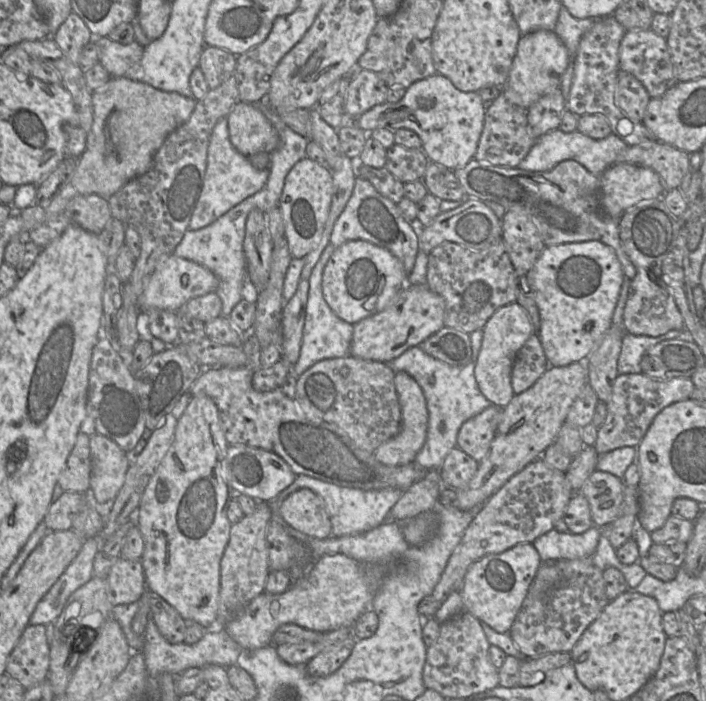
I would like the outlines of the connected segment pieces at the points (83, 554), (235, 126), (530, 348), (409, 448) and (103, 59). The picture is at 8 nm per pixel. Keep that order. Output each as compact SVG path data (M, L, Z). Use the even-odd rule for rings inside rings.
M101 534L84 540L78 555L36 605L29 625L53 625L70 595L93 578L94 558L103 539Z
M238 101L227 115L228 131L231 144L246 157L259 152L271 153L279 145L279 136L266 116L253 104Z
M534 333L520 348L513 363L511 385L514 394L530 388L549 367L539 337Z
M403 371L395 374L394 384L401 407L401 428L396 436L381 444L373 453L377 461L392 467L407 465L415 461L416 455L426 441L428 428L428 410L420 385Z
M92 35L91 42L96 45L99 62L112 77L126 76L129 69L141 60L144 52L144 46L136 41L133 41L128 45L123 45L109 39L108 37L94 37Z

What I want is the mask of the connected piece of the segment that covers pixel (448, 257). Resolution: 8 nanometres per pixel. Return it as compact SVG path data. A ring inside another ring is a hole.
M503 238L483 250L443 242L428 254L427 287L445 300L444 326L470 334L482 330L500 307L516 302L518 287Z

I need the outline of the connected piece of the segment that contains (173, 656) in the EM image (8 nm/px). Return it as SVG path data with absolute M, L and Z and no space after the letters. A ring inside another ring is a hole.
M139 602L123 604L112 607L111 617L121 626L127 643L133 652L141 652L144 656L145 665L151 679L158 678L163 673L170 673L178 676L189 668L203 668L207 665L219 665L230 667L237 664L238 656L244 650L236 643L230 635L221 628L208 629L203 638L195 644L187 645L183 642L172 644L168 642L159 632L150 610L146 631L143 636L138 636L132 631L132 621L139 611Z

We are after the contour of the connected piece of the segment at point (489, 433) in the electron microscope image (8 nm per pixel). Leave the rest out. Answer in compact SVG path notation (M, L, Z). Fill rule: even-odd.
M491 405L467 420L459 429L456 447L480 463L490 450L501 414L502 408Z

